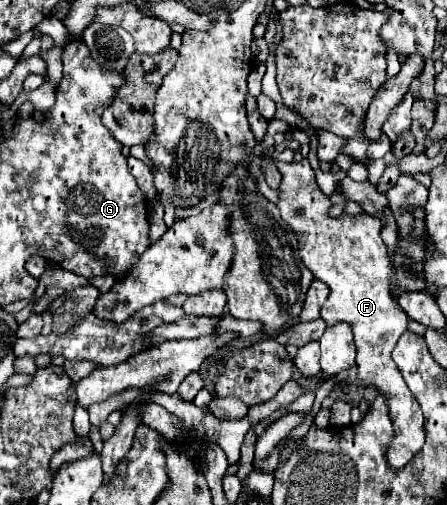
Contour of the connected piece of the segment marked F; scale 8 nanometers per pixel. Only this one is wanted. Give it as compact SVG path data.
M308 158L292 164L278 164L278 170L282 174L276 202L280 216L298 238L304 264L312 270L316 280L324 282L330 288L330 296L324 302L320 316L326 320L328 326L342 320L352 326L358 350L358 380L362 386L374 384L378 392L388 394L388 408L396 430L394 442L390 444L388 452L388 464L392 468L402 468L424 444L424 414L390 358L390 352L406 330L408 318L390 294L390 268L386 246L380 236L382 222L366 212L358 216L342 212L342 216L332 218L332 202L318 188Z

